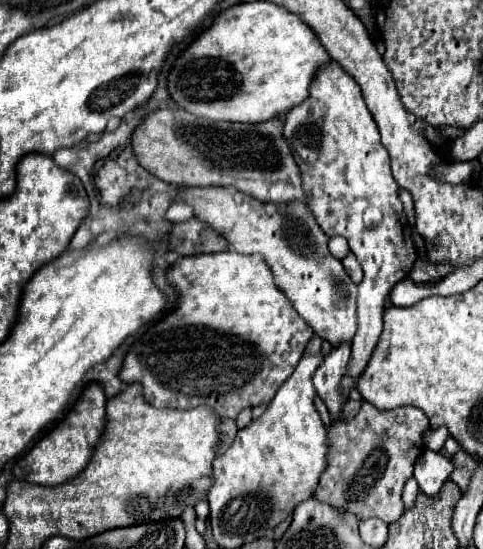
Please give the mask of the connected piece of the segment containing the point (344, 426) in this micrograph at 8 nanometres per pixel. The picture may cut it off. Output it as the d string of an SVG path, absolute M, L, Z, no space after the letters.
M363 403L357 417L345 421L335 421L329 427L329 453L327 453L327 471L319 481L315 497L331 503L333 507L351 511L361 519L379 517L385 523L397 521L405 507L401 503L401 493L405 483L413 475L415 459L423 453L423 435L430 428L428 417L415 407L399 407L391 411L379 411L371 403Z

